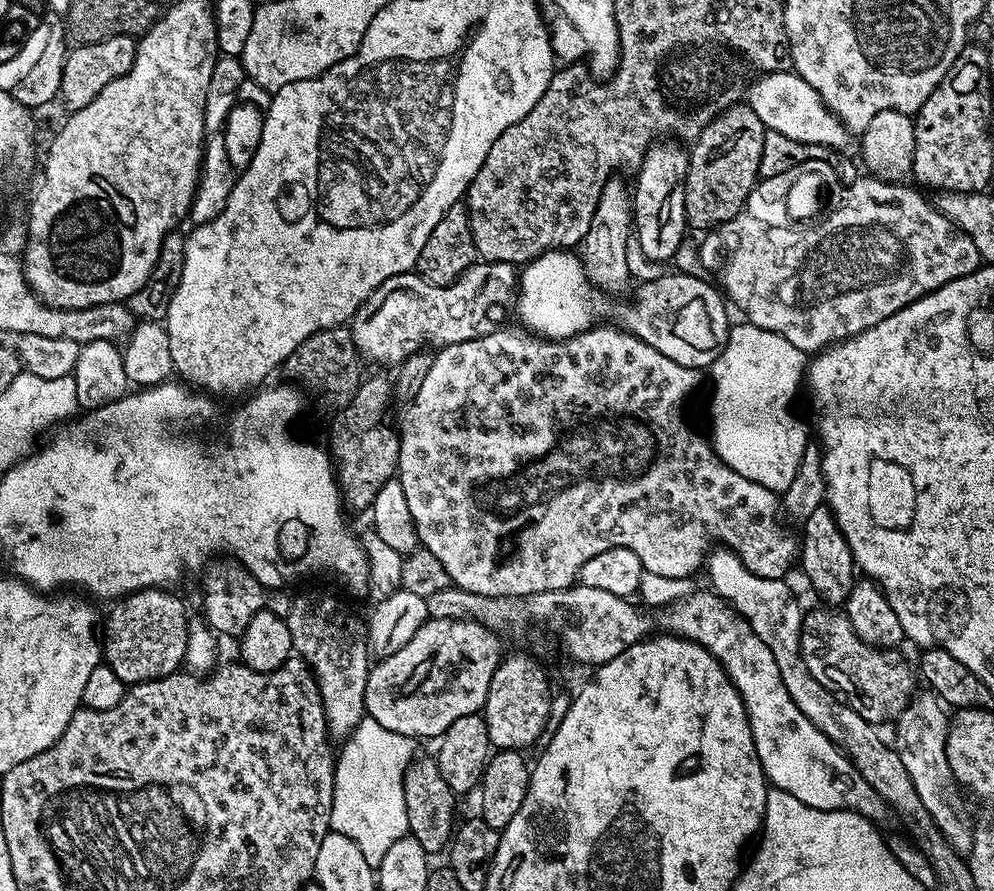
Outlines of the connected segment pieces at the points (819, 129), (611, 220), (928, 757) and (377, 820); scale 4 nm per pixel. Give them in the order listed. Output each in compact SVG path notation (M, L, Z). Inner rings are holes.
M795 70L787 72L765 72L749 83L746 102L762 118L769 132L786 134L794 142L803 144L821 144L833 150L844 150L850 139L850 133L843 122L818 98L814 86L806 82Z
M619 177L608 180L599 198L595 217L591 219L590 230L580 245L580 257L588 279L608 294L622 291L631 281L627 265L626 246L632 239L632 200L628 186Z
M931 690L917 691L894 722L894 729L896 728L894 751L902 758L902 766L906 766L906 774L910 774L914 790L918 790L918 798L922 798L922 806L926 806L926 814L934 818L938 830L955 850L956 855L967 858L971 854L974 824L964 817L964 812L960 809L959 792L962 792L962 788L956 783L950 770L950 762L946 758L949 719L945 705L936 699Z
M365 714L356 729L348 733L343 741L344 749L339 749L336 765L336 781L332 791L331 831L344 834L357 843L358 849L365 855L366 862L377 866L383 855L394 845L397 837L408 832L406 818L406 800L404 798L404 772L408 763L417 755L417 741L406 734L398 734L394 730L386 730L386 726L378 726L372 718Z

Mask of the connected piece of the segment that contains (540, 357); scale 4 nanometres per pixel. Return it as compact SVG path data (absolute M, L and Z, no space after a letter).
M604 326L586 328L582 332L577 332L575 336L567 336L565 340L537 338L527 330L519 330L520 332L497 330L486 334L482 338L474 338L470 342L448 344L432 356L430 370L426 370L426 378L422 381L422 386L418 386L418 394L405 407L408 409L405 410L404 421L401 422L400 429L398 429L400 437L398 479L402 482L402 494L406 494L406 506L410 506L410 518L414 518L417 541L423 548L430 550L430 554L434 554L434 558L438 558L438 562L442 562L442 570L446 570L449 581L455 587L470 590L474 594L486 594L487 596L529 596L539 592L553 592L554 590L570 588L577 583L582 566L586 566L586 562L590 562L590 558L594 558L594 554L602 554L602 550L614 550L615 548L634 550L634 554L638 554L638 562L642 562L644 571L649 577L661 576L664 580L684 580L687 576L694 575L699 568L701 571L705 567L706 557L713 542L719 542L723 547L731 548L733 554L742 562L742 566L746 566L746 570L758 574L758 578L785 579L789 575L787 572L794 568L797 563L798 540L795 535L791 536L790 533L784 532L783 526L776 521L782 516L781 497L766 486L758 486L758 482L750 482L750 478L742 478L742 474L730 470L730 466L726 466L716 457L716 453L712 451L711 443L705 437L703 440L692 429L692 424L688 421L688 415L692 412L692 403L695 402L696 395L700 392L701 369L687 368L678 362L673 362L670 358L666 358L666 354L658 354L658 350L654 350L654 346L642 342L627 330L621 330L619 327L617 327L618 329L600 327Z

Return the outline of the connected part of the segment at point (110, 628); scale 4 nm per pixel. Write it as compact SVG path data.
M144 588L142 591L129 593L109 607L111 610L105 622L103 619L100 632L101 657L126 686L169 676L170 673L179 671L184 662L189 617L185 604L172 594L174 593L165 589Z

